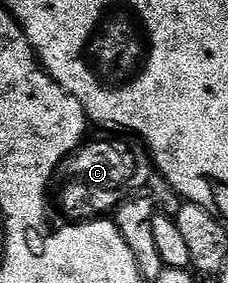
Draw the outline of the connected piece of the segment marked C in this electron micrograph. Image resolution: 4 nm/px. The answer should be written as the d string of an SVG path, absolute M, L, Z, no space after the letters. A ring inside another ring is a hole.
M99 126L88 131L72 152L64 158L62 168L56 169L49 185L49 196L57 207L63 211L63 220L67 222L86 222L102 217L119 207L125 200L142 193L150 185L153 175L151 153L140 137L125 128Z

